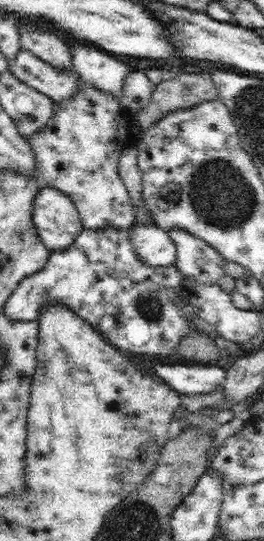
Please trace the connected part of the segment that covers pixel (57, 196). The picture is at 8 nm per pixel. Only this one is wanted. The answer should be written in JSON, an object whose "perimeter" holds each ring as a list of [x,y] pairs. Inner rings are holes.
{"perimeter":[[[42,184],[32,203],[36,231],[48,250],[61,251],[77,241],[84,225],[76,205],[68,195]]]}

